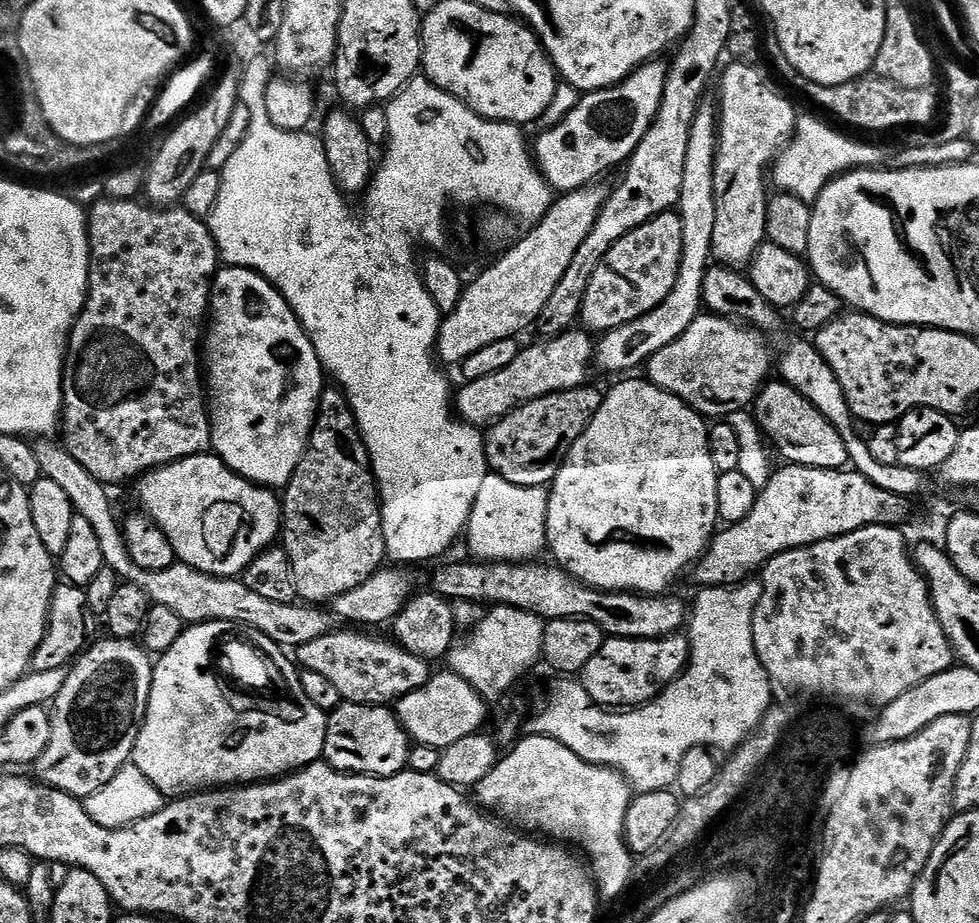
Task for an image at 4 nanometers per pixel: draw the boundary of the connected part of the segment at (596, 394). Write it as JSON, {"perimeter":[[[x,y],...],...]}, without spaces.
{"perimeter":[[[585,386],[539,396],[515,408],[487,429],[484,449],[489,469],[495,475],[527,488],[544,488],[551,485],[556,472],[564,463],[564,456],[598,414],[602,399],[601,389]]]}

